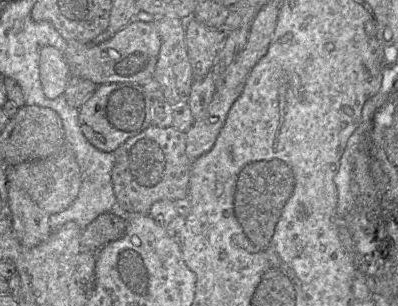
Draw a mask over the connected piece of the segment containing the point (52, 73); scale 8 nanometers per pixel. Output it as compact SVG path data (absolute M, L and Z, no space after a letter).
M53 46L41 48L39 72L43 92L49 99L55 99L64 94L72 77L64 54Z

